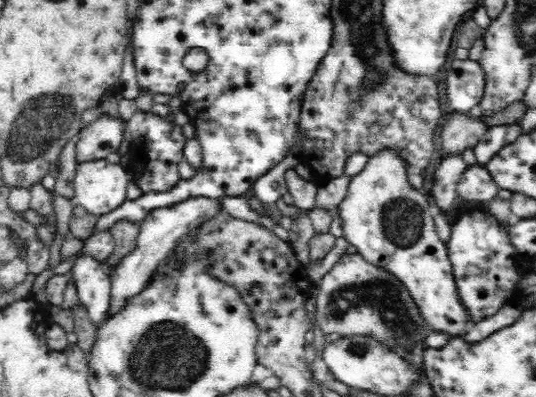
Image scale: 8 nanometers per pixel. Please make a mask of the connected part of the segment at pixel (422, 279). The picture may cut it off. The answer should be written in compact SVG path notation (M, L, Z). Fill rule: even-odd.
M394 146L374 152L364 171L350 178L344 201L338 205L343 236L369 263L383 265L398 276L431 330L460 338L475 323L456 287L448 246L435 230L426 197L408 181L408 160Z

